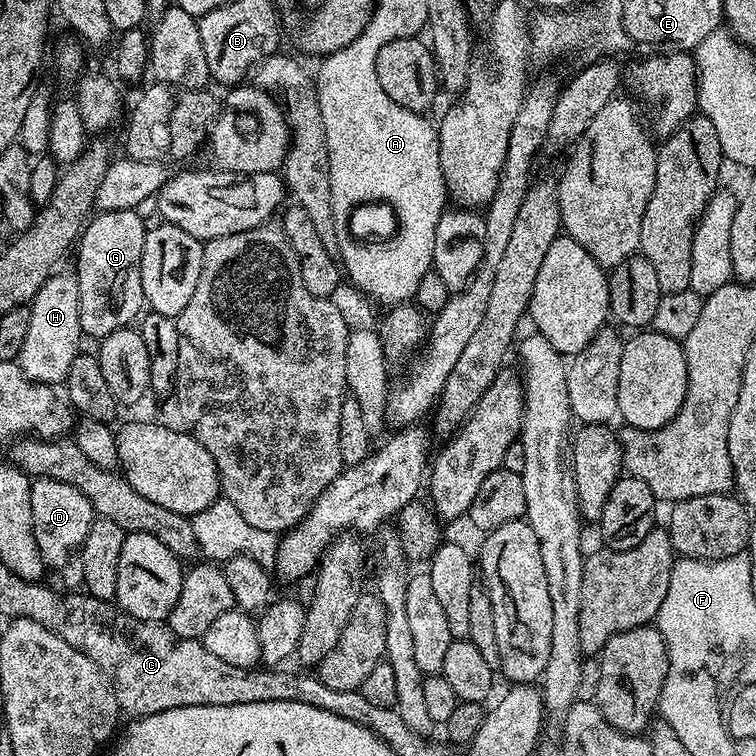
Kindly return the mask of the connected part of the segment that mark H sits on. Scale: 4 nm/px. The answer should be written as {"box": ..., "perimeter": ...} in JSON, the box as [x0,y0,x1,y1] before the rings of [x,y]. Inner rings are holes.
{"box":[16,273,84,385],"perimeter":[[[53,273],[28,307],[31,310],[29,329],[26,330],[25,345],[16,362],[28,380],[39,384],[61,385],[67,381],[70,365],[81,353],[80,344],[84,342],[81,294],[75,273]]]}

